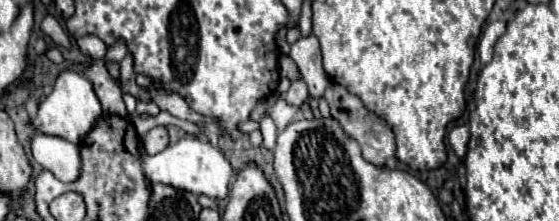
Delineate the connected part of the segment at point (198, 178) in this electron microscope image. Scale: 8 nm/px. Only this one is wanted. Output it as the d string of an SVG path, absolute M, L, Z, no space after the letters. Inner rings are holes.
M186 136L186 138L178 140L176 144L166 146L162 152L158 152L154 156L144 154L142 164L144 164L144 174L152 184L162 182L162 184L170 184L174 188L188 190L194 194L206 194L210 198L228 196L228 182L232 176L230 162L218 148L210 146L210 142L204 142L196 136Z

